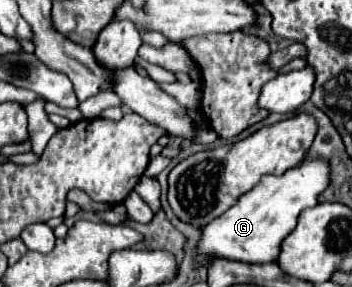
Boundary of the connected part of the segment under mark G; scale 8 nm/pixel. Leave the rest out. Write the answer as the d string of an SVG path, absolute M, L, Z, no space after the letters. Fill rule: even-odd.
M305 159L283 175L263 175L255 189L241 195L241 199L221 217L203 227L199 255L209 263L211 257L225 257L245 263L271 263L281 251L283 239L295 229L297 217L303 209L315 207L319 195L331 183L331 165L325 159Z

